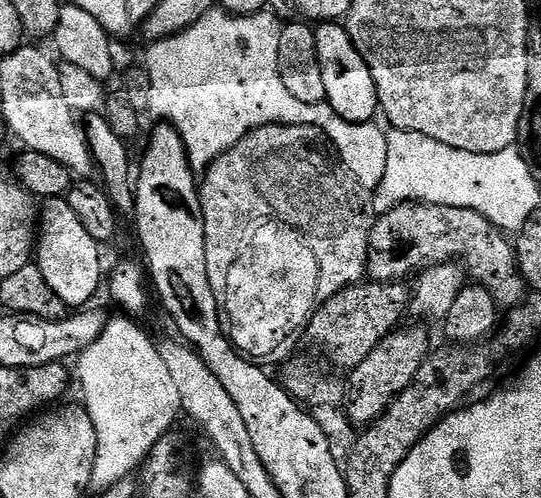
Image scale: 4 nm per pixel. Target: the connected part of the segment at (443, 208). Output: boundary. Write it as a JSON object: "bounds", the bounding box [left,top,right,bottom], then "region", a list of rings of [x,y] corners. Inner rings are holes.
{"bounds":[365,201,524,307],"region":[[[406,201],[381,214],[371,224],[370,238],[366,244],[365,271],[370,281],[402,283],[407,280],[405,277],[413,278],[422,270],[446,261],[461,262],[469,280],[481,285],[496,306],[509,307],[523,300],[524,282],[511,238],[484,219],[484,215],[464,207]]]}

